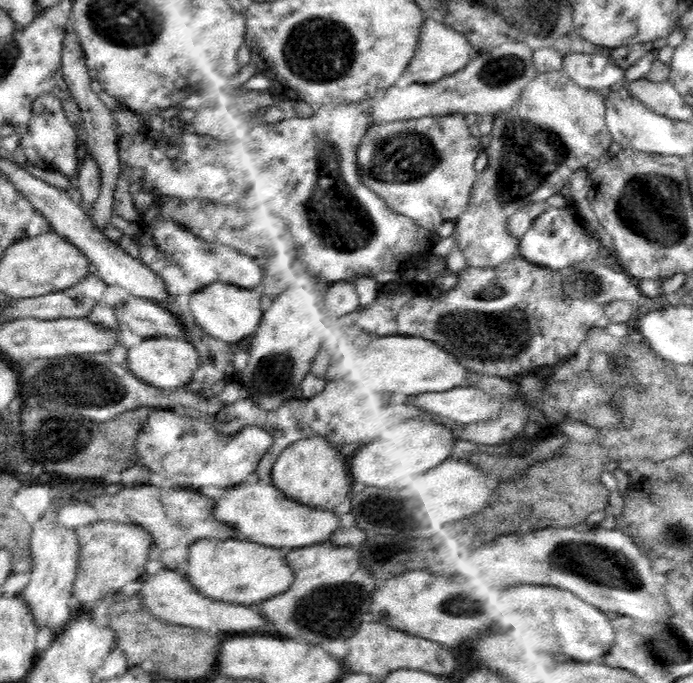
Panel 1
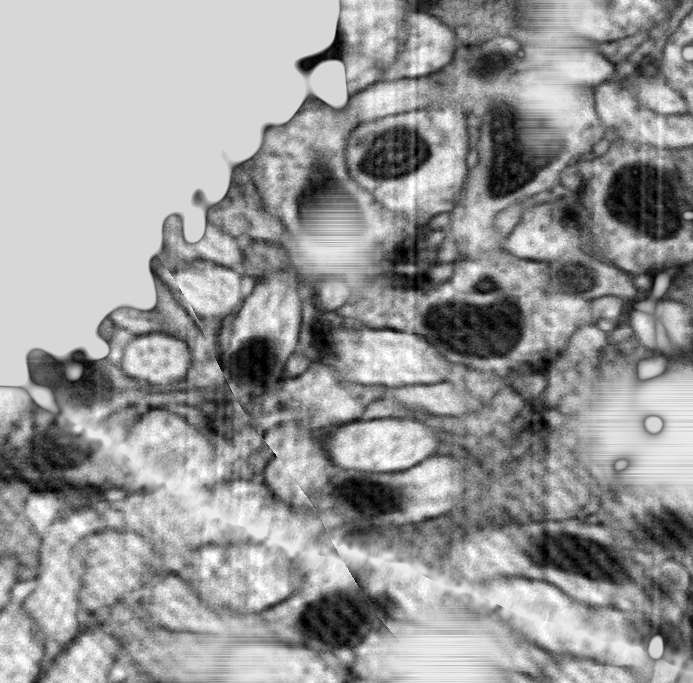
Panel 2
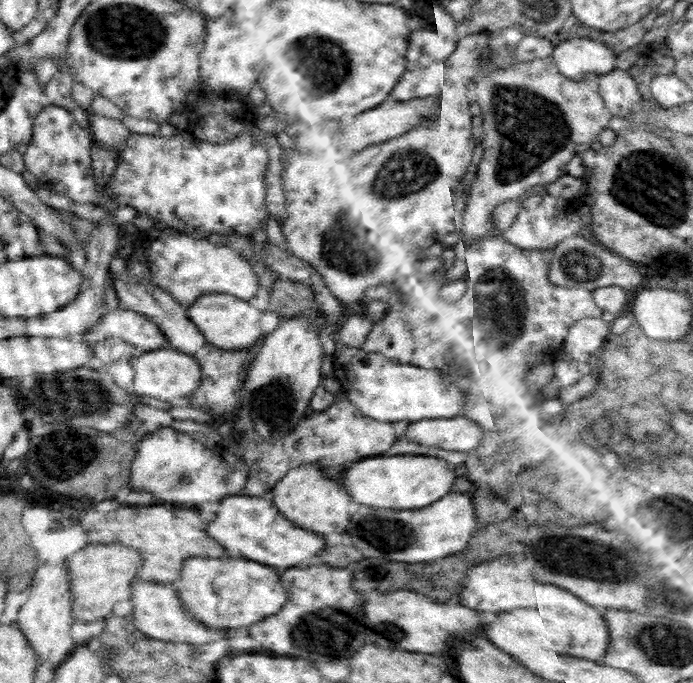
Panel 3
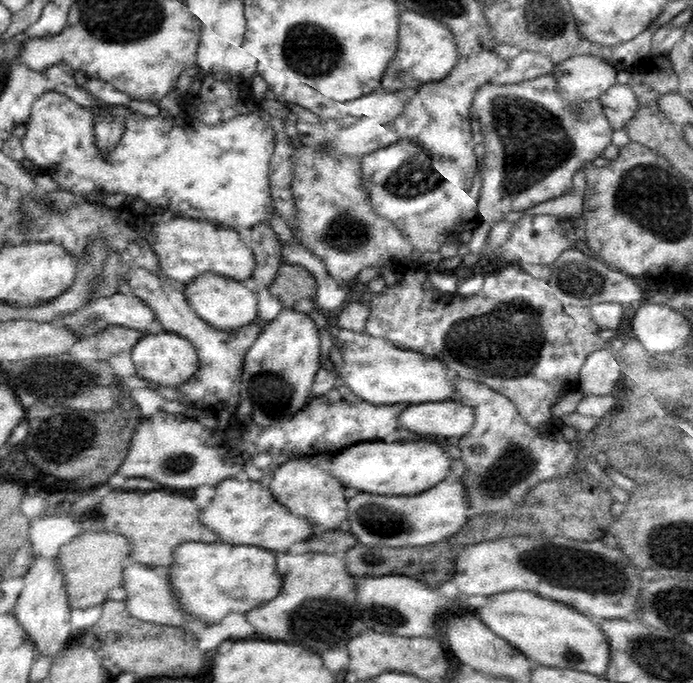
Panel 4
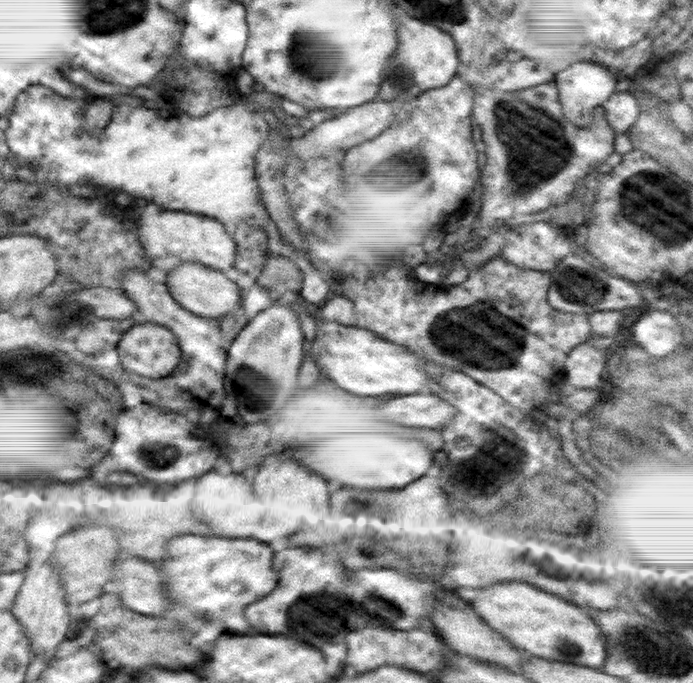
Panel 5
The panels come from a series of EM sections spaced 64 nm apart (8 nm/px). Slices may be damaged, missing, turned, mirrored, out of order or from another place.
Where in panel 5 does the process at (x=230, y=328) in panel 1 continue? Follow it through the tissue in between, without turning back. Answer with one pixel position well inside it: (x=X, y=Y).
(x=205, y=291)

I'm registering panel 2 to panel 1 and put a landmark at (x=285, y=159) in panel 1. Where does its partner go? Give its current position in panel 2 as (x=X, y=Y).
(x=276, y=153)

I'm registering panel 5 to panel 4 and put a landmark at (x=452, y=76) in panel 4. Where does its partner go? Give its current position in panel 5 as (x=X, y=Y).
(x=454, y=82)

